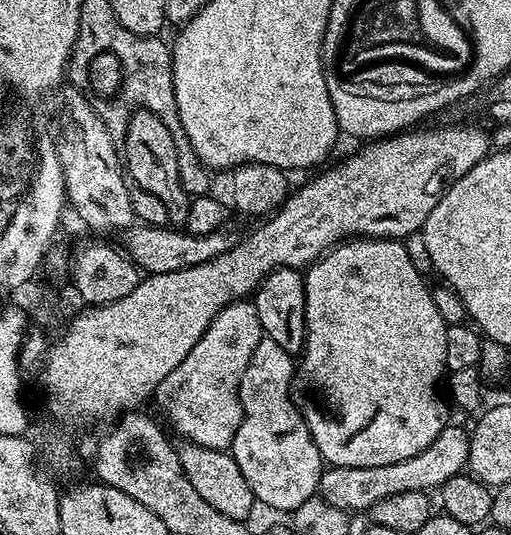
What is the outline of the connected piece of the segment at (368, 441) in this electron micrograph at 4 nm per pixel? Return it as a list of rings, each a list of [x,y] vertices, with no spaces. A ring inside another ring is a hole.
[[[352,238],[343,241],[342,244],[335,245],[330,252],[326,252],[319,260],[310,265],[306,269],[303,277],[303,293],[305,294],[305,322],[307,323],[307,336],[303,339],[303,350],[297,360],[297,376],[303,379],[303,400],[301,399],[301,411],[303,421],[309,426],[313,442],[317,446],[317,450],[322,454],[324,461],[328,465],[337,468],[368,468],[369,466],[389,466],[393,462],[405,462],[405,458],[413,458],[417,454],[421,454],[421,450],[425,450],[433,442],[433,438],[437,438],[437,434],[441,434],[441,430],[448,427],[449,420],[443,417],[443,404],[439,401],[439,392],[435,387],[439,384],[439,379],[444,379],[447,372],[447,363],[445,362],[445,334],[447,333],[448,321],[443,320],[443,312],[435,305],[435,300],[431,297],[431,292],[427,289],[424,273],[417,270],[417,266],[413,266],[413,262],[409,259],[409,250],[403,240],[373,240],[370,238]]]

